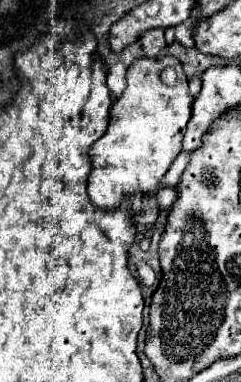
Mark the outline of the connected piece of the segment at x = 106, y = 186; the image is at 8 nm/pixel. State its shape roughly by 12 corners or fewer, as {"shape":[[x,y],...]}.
{"shape":[[176,57],[136,59],[90,157],[96,209],[152,197],[192,111]]}

